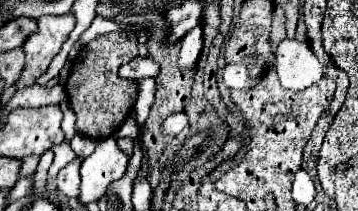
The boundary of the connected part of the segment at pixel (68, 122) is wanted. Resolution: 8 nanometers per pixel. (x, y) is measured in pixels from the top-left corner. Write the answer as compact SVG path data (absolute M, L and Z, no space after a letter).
M71 108L71 112L65 112L63 120L61 123L61 128L65 135L68 135L69 141L72 140L73 136L76 134L75 129L76 115Z

